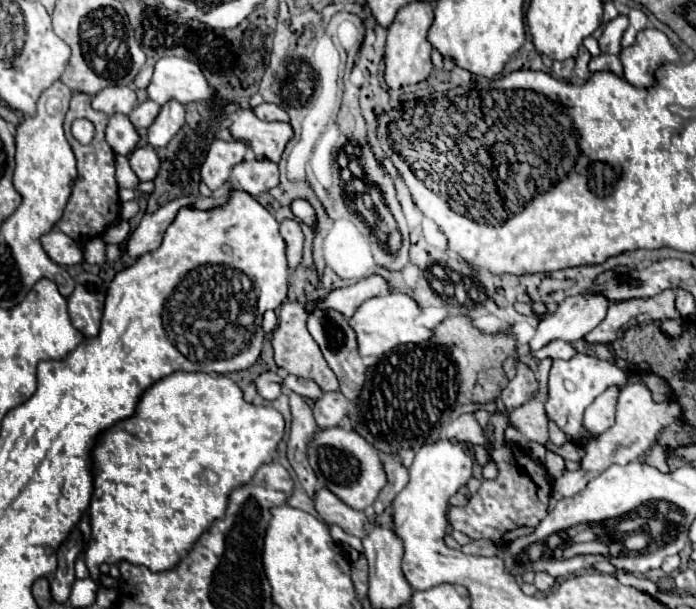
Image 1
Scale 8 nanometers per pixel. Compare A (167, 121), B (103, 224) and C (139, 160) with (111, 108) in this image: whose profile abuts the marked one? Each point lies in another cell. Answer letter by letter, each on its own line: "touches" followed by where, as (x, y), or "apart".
A: apart
B: touches (96, 109)
C: apart

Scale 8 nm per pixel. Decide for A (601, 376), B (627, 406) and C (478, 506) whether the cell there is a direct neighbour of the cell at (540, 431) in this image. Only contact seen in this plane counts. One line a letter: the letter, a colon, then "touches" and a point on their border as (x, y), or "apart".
A: touches (548, 392)
B: apart
C: touches (508, 442)

